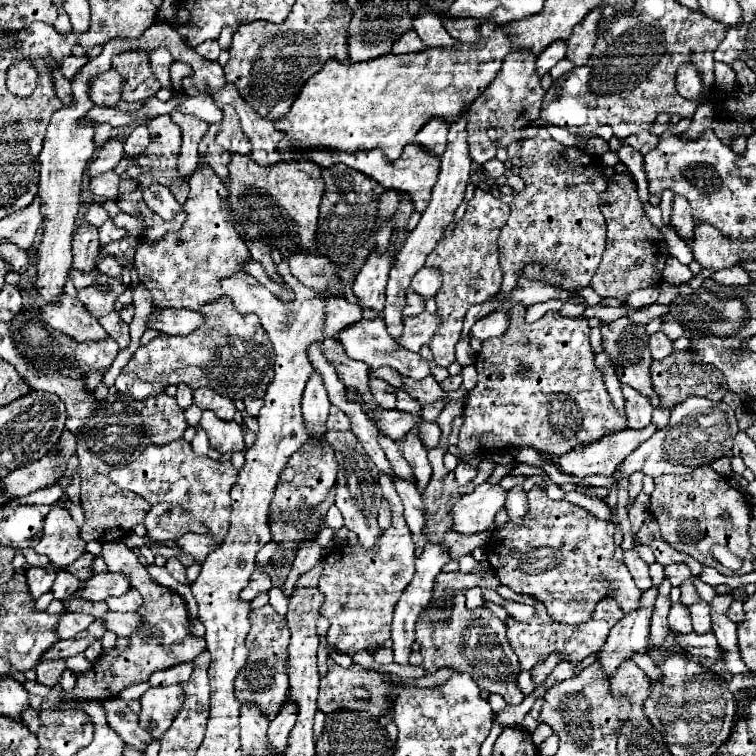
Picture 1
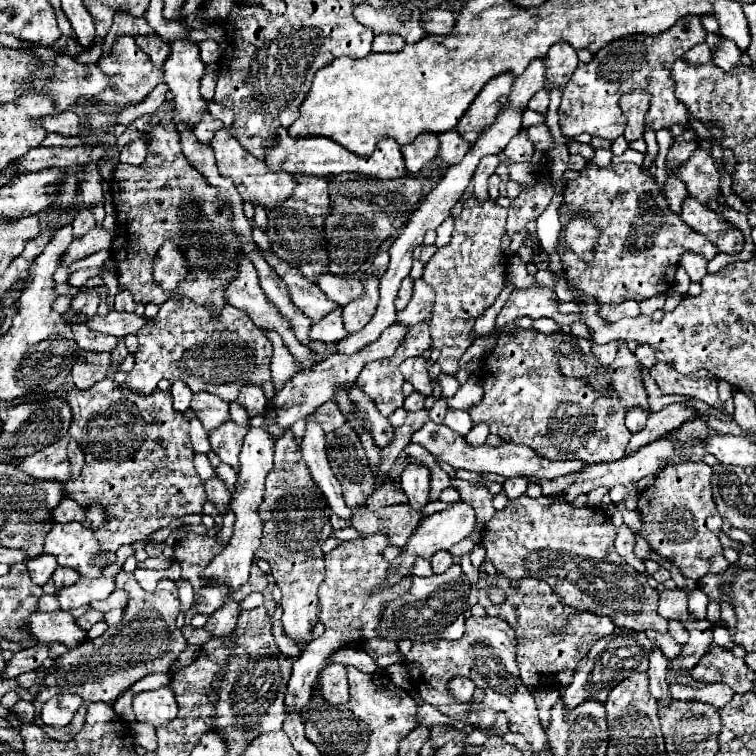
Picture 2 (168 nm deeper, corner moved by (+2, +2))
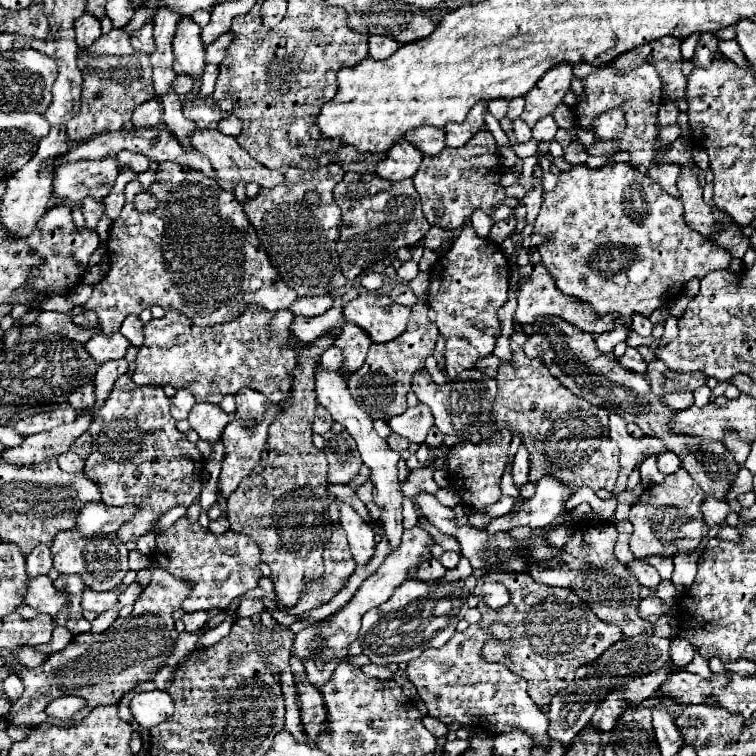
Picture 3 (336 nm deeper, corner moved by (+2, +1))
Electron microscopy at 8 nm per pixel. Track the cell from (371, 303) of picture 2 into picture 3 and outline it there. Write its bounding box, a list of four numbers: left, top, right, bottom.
[334,322,372,380]

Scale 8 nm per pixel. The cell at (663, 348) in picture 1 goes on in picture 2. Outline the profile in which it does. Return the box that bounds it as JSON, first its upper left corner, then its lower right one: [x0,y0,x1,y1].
[634,345,656,369]

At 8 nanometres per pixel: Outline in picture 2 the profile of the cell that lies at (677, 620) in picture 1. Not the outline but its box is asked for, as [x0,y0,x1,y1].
[668,619,688,645]

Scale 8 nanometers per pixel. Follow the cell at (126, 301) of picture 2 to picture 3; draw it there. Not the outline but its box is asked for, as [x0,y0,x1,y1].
[120,316,144,348]

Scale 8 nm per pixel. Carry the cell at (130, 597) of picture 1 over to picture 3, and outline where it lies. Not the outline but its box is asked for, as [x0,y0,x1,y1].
[82,588,118,612]

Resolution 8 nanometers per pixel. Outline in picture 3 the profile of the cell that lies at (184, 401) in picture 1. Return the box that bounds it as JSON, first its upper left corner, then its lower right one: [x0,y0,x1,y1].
[172,390,196,420]

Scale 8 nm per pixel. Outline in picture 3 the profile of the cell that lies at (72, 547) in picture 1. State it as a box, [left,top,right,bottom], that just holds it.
[52,530,128,592]

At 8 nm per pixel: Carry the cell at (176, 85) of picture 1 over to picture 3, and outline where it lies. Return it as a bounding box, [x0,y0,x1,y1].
[172,16,206,78]

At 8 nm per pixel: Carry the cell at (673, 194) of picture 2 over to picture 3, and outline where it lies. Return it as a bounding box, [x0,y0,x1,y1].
[576,64,680,196]

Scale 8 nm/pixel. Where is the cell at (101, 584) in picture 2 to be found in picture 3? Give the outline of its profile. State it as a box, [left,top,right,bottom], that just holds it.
[24,576,68,616]

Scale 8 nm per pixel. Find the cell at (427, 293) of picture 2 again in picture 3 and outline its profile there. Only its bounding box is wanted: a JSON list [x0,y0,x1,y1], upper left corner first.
[344,294,412,344]

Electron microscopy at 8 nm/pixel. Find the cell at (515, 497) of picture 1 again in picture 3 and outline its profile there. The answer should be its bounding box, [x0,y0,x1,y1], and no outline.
[512,446,530,488]

